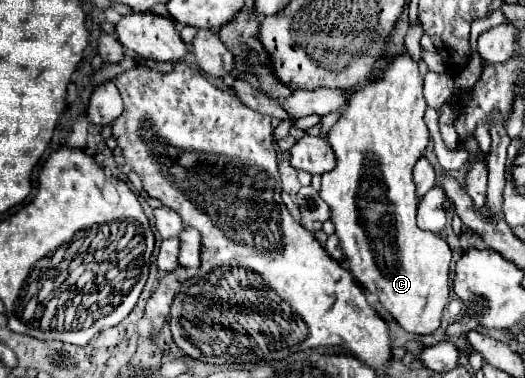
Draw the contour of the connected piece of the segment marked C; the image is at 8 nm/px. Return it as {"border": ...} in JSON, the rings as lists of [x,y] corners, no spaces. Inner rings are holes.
{"border":[[[408,54],[396,56],[378,80],[358,88],[350,96],[348,108],[330,128],[328,142],[336,154],[336,168],[322,174],[320,188],[320,198],[330,206],[330,220],[340,238],[350,272],[368,292],[376,292],[380,304],[406,332],[412,334],[432,334],[440,326],[440,316],[450,296],[448,274],[452,250],[440,236],[416,226],[418,198],[412,170],[430,140],[424,124],[424,110],[426,100],[422,94],[422,78],[418,76],[418,64]]]}

